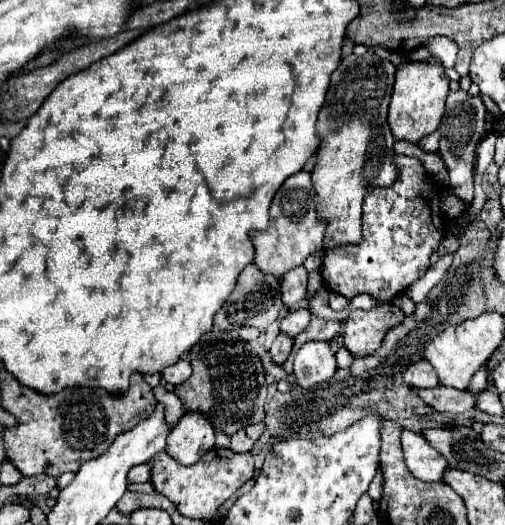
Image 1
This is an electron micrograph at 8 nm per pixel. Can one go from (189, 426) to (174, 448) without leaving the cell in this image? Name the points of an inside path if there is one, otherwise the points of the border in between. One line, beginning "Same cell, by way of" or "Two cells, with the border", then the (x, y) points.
Same cell, by way of (173, 446)

